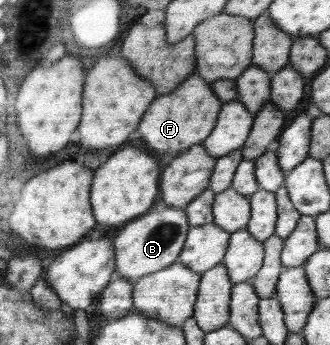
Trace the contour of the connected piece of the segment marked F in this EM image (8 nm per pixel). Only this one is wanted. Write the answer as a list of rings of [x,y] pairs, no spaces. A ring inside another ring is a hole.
[[[193,73],[178,89],[154,99],[154,103],[147,108],[146,118],[139,126],[141,139],[145,141],[147,149],[159,156],[159,161],[169,162],[190,147],[206,141],[218,123],[222,105],[211,85],[203,80],[203,77]]]

